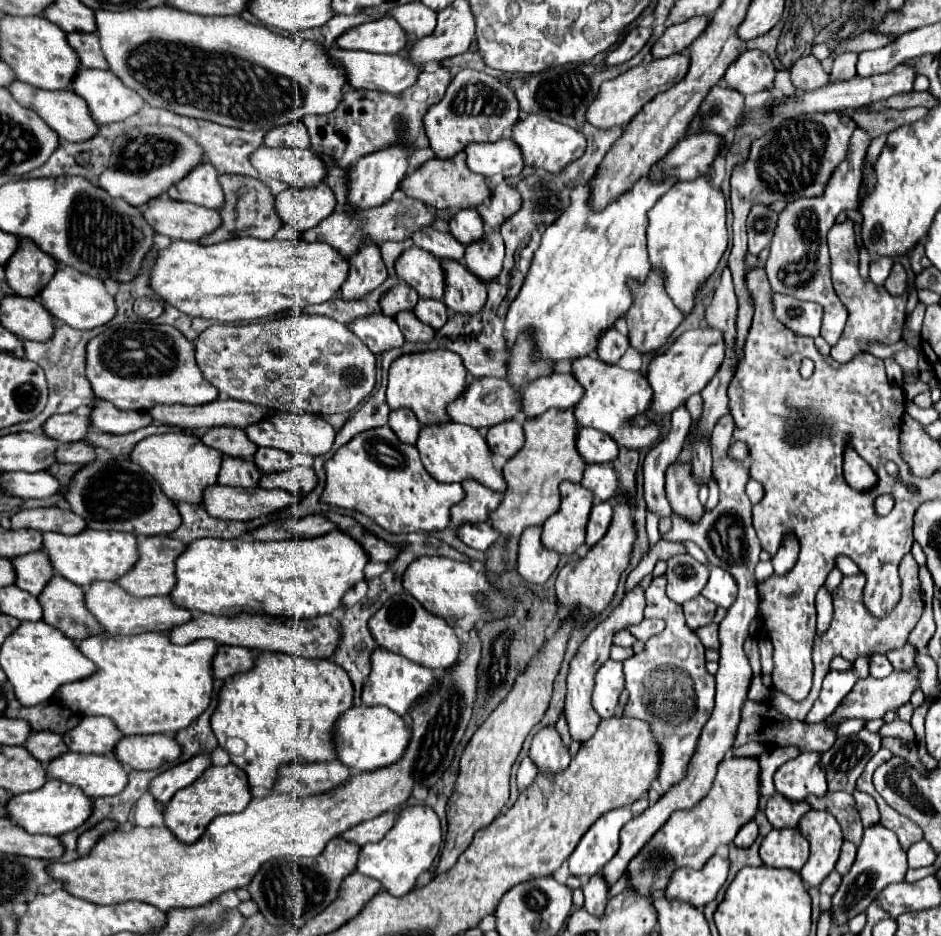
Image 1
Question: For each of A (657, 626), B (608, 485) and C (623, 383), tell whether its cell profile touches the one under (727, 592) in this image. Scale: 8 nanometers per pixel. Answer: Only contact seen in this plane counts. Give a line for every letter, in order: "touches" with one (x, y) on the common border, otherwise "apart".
A: apart
B: apart
C: apart

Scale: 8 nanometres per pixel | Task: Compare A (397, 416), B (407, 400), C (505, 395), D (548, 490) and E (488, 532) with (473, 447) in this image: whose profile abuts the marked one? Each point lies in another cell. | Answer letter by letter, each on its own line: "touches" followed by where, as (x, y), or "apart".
A: touches (418, 434)
B: touches (436, 424)
C: touches (466, 424)
D: touches (504, 480)
E: apart

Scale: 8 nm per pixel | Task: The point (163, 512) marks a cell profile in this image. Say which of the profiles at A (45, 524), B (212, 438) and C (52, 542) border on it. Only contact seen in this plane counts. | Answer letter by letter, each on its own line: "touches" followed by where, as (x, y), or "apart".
A: touches (80, 516)
B: apart
C: touches (111, 530)

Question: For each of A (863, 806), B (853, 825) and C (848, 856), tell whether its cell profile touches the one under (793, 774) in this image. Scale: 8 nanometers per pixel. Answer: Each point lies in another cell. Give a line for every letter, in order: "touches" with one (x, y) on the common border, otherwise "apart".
A: apart
B: touches (816, 795)
C: apart

